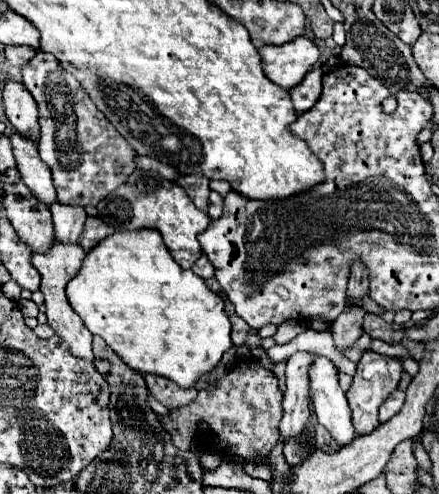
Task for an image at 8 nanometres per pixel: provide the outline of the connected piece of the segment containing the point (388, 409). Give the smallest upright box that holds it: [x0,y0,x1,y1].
[380,391,406,423]

